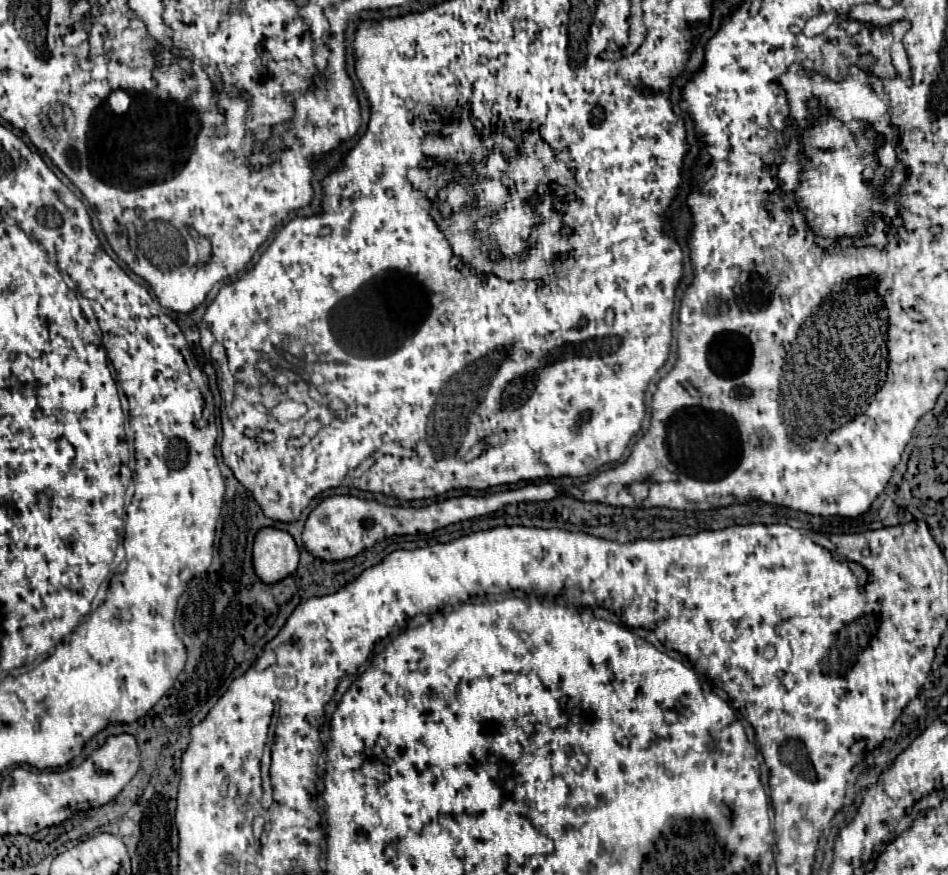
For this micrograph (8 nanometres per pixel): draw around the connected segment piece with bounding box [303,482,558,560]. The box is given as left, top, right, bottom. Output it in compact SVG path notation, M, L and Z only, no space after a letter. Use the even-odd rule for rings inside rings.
M551 482L541 484L525 484L523 488L495 492L485 496L457 496L433 502L429 506L411 508L411 506L385 506L377 500L363 500L351 494L343 496L329 496L321 500L311 512L303 528L303 542L307 550L321 558L321 560L343 560L359 554L361 550L373 546L375 542L383 540L385 536L403 536L403 534L417 534L417 532L433 532L437 528L445 528L449 524L477 518L489 512L499 510L505 504L519 504L519 502L535 502L535 500L553 500L558 493Z

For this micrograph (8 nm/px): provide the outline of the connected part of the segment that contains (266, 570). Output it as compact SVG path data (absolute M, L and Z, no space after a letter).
M261 528L253 542L253 566L265 584L273 584L295 572L299 548L293 536L277 528Z

